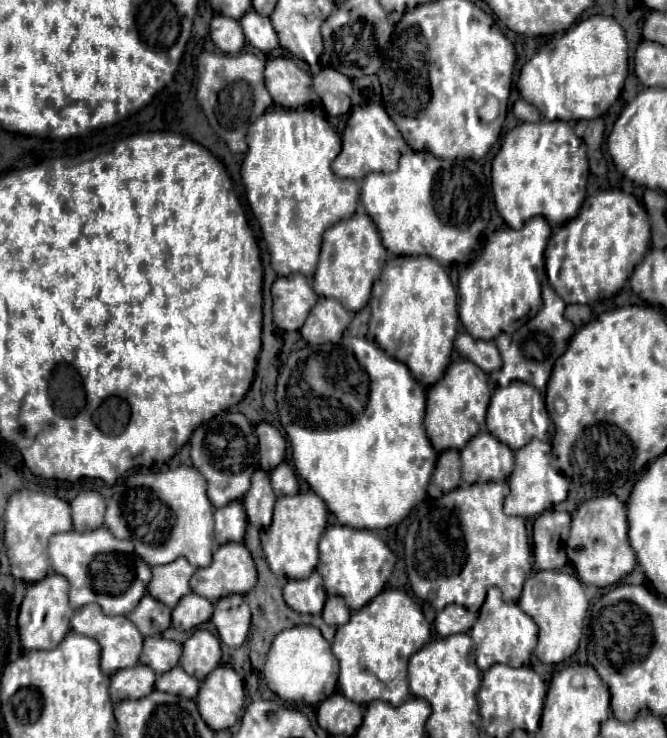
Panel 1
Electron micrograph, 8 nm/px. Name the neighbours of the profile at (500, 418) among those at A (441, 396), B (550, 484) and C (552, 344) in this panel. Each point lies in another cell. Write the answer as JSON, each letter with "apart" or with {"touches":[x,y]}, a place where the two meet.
{"A":{"touches":[487,408]},"B":{"touches":[530,441]},"C":{"touches":[522,381]}}

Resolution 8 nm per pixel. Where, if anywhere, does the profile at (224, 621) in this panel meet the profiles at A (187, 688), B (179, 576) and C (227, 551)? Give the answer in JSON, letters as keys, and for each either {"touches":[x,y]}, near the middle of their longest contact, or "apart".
{"A":"apart","B":"apart","C":{"touches":[227,594]}}

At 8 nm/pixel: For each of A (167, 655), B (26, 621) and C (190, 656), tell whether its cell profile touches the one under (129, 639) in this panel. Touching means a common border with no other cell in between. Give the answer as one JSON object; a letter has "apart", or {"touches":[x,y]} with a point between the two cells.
{"A":{"touches":[141,650]},"B":{"touches":[72,615]},"C":"apart"}

